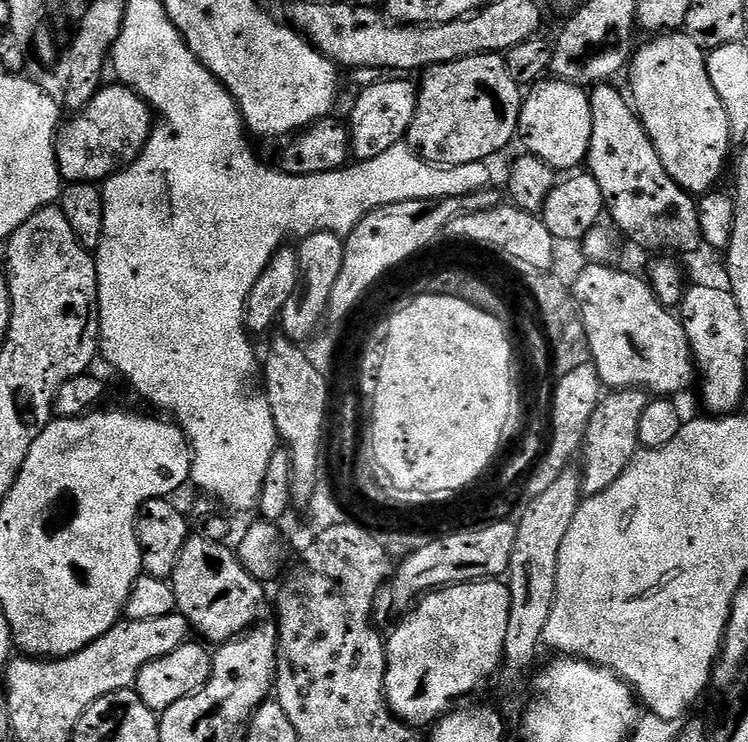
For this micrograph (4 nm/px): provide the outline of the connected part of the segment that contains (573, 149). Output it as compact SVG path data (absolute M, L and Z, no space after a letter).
M545 78L529 87L520 105L520 127L518 129L519 143L524 143L523 151L529 156L537 156L542 162L546 162L554 170L560 168L572 168L576 170L587 161L588 147L590 146L590 130L592 129L592 102L589 93L579 84L572 84L569 80L557 80L555 78Z

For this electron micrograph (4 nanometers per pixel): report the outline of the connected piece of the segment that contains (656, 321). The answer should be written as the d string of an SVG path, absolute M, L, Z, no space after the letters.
M588 262L577 280L570 285L572 298L584 319L591 363L596 365L601 385L609 389L638 388L664 398L675 397L675 392L684 392L694 384L694 361L688 349L684 325L667 307L660 304L647 279L639 280L618 269L616 266Z

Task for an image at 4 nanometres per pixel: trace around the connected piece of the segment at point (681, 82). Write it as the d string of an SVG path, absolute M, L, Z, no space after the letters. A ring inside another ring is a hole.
M683 31L666 32L653 35L644 45L637 47L630 57L630 67L626 76L632 79L630 100L640 117L642 126L654 142L654 150L658 150L658 158L662 166L666 166L666 174L678 182L687 192L703 194L711 192L720 180L720 171L724 163L729 163L728 144L732 140L730 126L726 122L726 110L722 110L722 98L714 91L708 73L708 58L705 49L696 43Z

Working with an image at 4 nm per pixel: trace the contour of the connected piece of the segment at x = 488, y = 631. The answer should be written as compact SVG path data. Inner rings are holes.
M485 578L483 580L471 580L468 584L450 584L446 588L437 588L417 599L416 603L412 605L411 609L405 611L403 613L404 616L400 620L400 625L397 626L396 629L393 630L392 633L387 633L386 636L386 647L388 650L388 665L386 666L386 678L384 679L384 697L388 699L388 708L393 712L396 716L397 720L403 720L405 724L410 724L413 726L421 726L420 724L428 724L427 726L435 725L436 721L440 719L440 717L447 715L449 712L453 711L461 703L460 700L463 696L468 696L471 692L476 692L480 687L483 686L484 683L487 682L488 679L491 678L492 675L499 673L502 668L502 661L504 658L504 643L506 642L506 626L510 622L510 590L508 589L507 583L503 579L500 578Z

